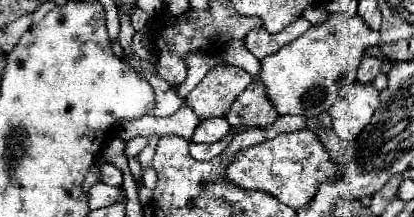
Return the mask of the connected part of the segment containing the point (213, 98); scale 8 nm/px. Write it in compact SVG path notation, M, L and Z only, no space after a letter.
M216 65L186 97L186 105L200 117L224 117L236 97L252 83L252 75L234 65Z

